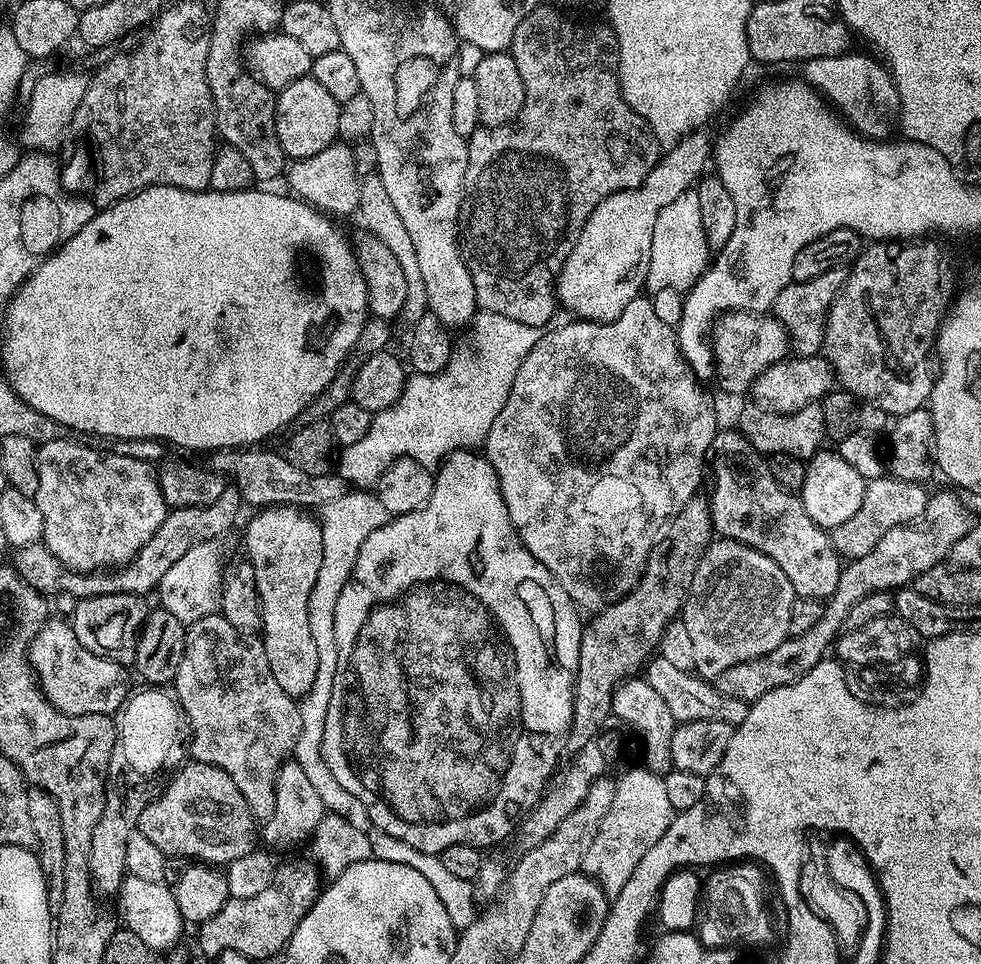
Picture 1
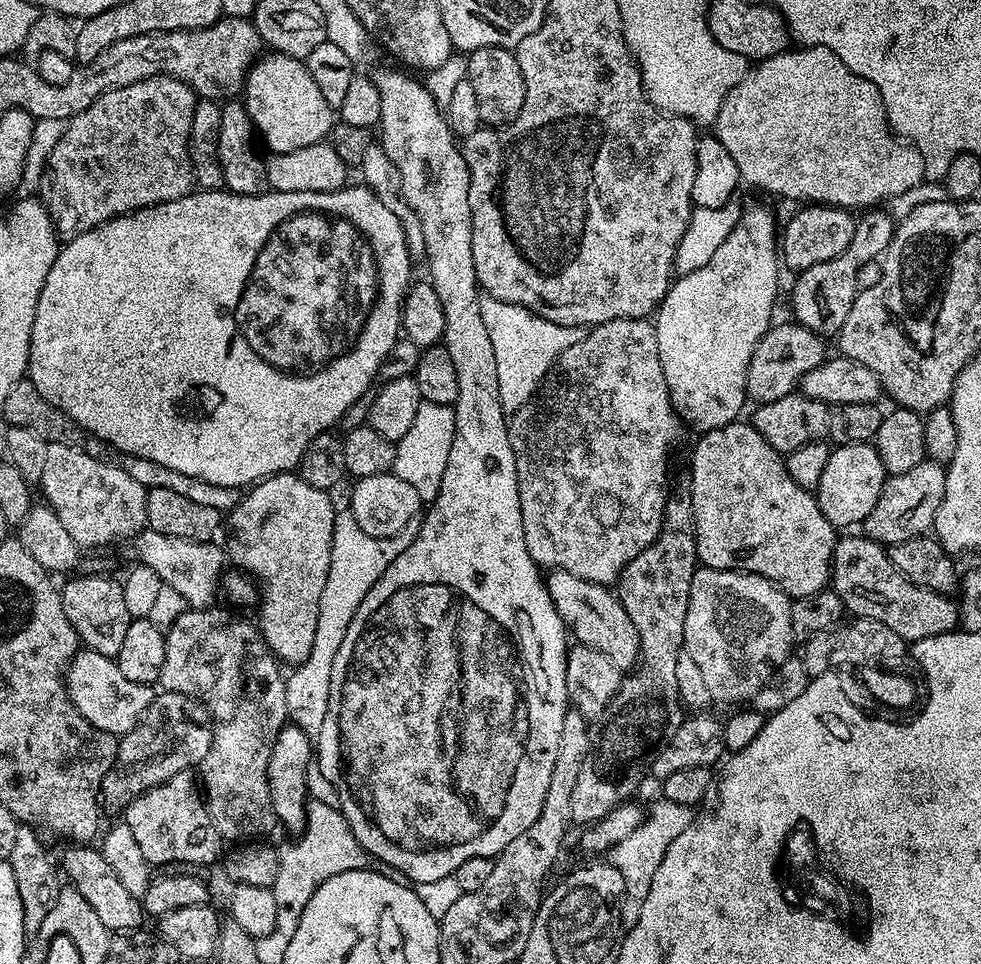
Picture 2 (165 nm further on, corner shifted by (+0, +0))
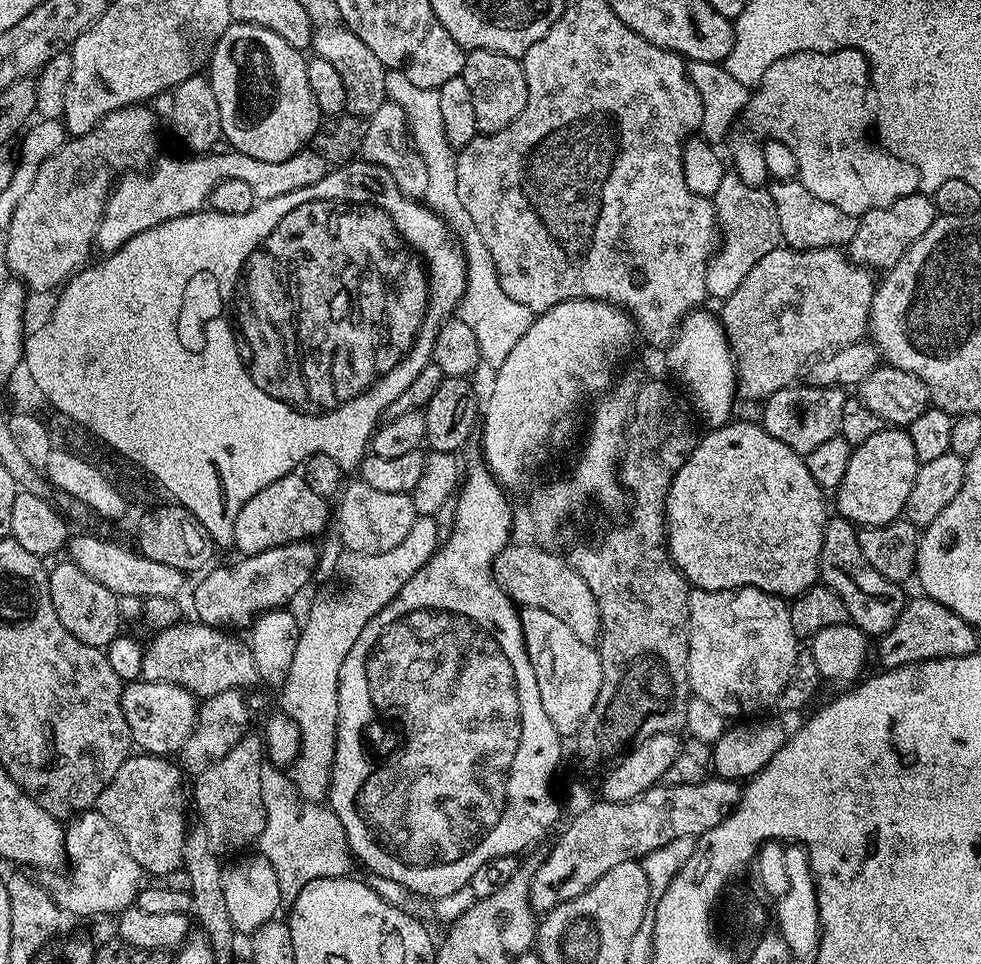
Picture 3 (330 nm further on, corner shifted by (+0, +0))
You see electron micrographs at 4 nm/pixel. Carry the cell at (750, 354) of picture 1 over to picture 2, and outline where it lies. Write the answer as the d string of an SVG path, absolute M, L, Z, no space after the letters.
M795 322L779 324L769 328L768 333L757 342L750 358L744 390L747 399L756 400L757 405L775 402L777 398L786 398L791 392L797 391L801 378L810 374L814 366L826 359L825 337L814 334L806 326Z

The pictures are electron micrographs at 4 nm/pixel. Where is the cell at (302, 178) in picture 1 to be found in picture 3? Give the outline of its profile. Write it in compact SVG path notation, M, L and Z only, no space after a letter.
M235 150L220 151L184 156L161 155L147 171L133 170L121 175L111 185L108 198L104 201L104 217L100 219L96 231L95 247L99 251L101 248L104 254L116 252L126 241L134 238L134 234L150 230L150 226L201 211L212 188L226 178L242 178L242 182L249 183L250 190L254 190L257 201L262 201L290 194L294 190L313 188L314 182L322 182L324 175L330 171L326 158L315 150L294 154L286 158L286 162L258 162L258 158L250 158Z

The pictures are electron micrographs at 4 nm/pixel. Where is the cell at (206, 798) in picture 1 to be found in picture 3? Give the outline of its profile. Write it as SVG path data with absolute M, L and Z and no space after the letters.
M133 754L122 766L118 774L102 790L96 799L95 807L118 830L130 858L138 862L141 873L152 876L168 876L171 872L179 873L184 863L184 837L186 823L184 812L180 809L180 772L179 763L166 756Z

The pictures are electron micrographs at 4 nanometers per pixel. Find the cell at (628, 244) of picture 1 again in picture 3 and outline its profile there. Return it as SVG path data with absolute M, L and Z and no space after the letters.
M843 48L837 52L790 54L774 62L770 70L762 74L759 84L755 85L751 93L747 108L736 121L730 133L731 167L732 164L736 167L742 183L752 188L759 184L767 185L768 164L764 161L764 148L760 143L764 136L773 136L792 151L796 168L800 171L800 183L810 190L810 194L822 198L822 202L830 202L830 206L838 206L838 210L846 210L846 214L857 218L870 210L890 206L890 202L898 202L898 198L906 198L920 191L920 175L914 166L910 166L910 162L902 162L902 158L892 156L874 142L870 133L874 128L875 111L876 94L872 91L872 73L868 59L861 52Z

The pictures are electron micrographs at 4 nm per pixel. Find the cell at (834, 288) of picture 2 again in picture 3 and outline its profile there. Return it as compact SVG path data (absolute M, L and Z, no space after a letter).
M921 191L906 198L898 198L898 202L890 202L890 206L870 210L858 219L858 230L854 230L854 238L846 245L848 256L855 264L869 270L893 268L902 254L906 254L906 250L910 250L910 246L914 246L914 242L918 242L918 238L922 238L926 230L930 230L937 215L931 195Z

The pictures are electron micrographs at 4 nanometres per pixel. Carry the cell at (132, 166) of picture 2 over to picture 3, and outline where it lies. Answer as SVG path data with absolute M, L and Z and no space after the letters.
M131 104L129 108L119 108L110 114L106 114L106 118L102 118L94 126L94 130L90 130L81 136L74 136L65 139L64 145L50 158L46 158L46 162L42 162L42 166L38 166L38 174L34 174L34 183L30 185L30 190L26 190L26 194L22 194L22 202L18 202L18 207L14 210L14 214L10 218L6 235L8 241L4 244L4 260L8 263L8 268L13 272L15 279L19 283L26 286L29 293L32 292L48 292L59 289L61 285L67 281L68 277L73 275L81 266L89 263L88 255L94 252L94 241L96 239L96 231L100 225L100 219L104 217L104 201L107 200L110 191L110 185L113 183L115 174L127 174L133 170L144 170L149 167L157 159L156 152L156 116L144 104Z

